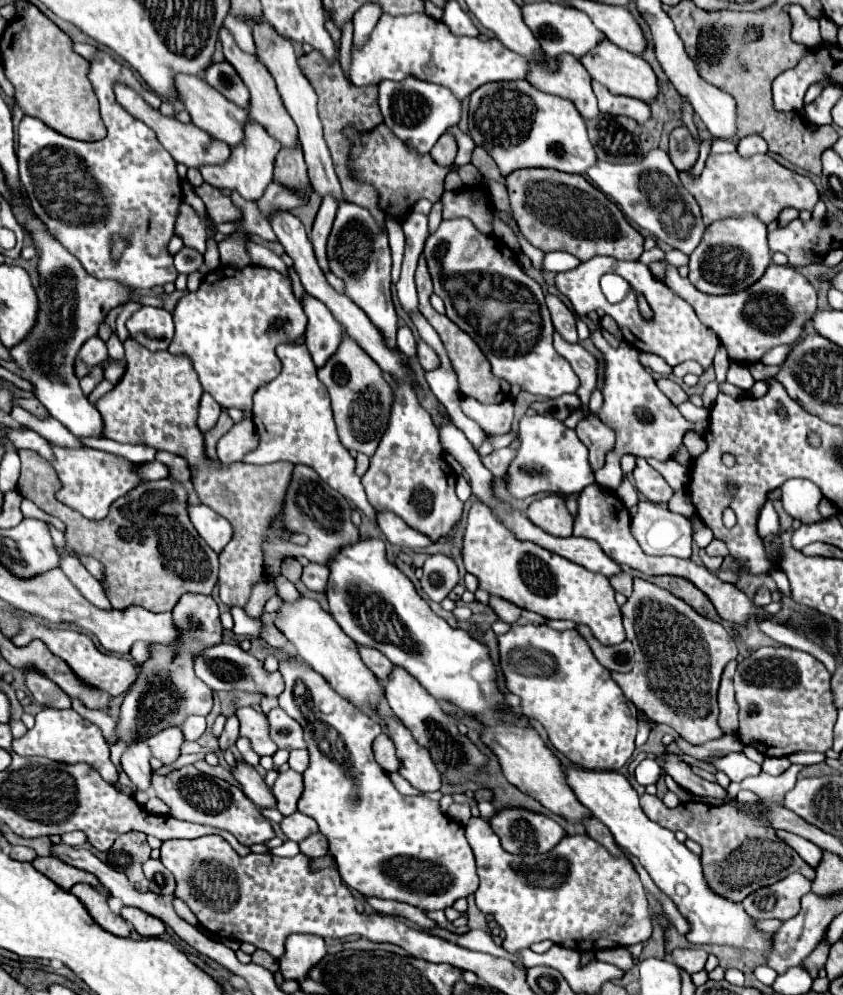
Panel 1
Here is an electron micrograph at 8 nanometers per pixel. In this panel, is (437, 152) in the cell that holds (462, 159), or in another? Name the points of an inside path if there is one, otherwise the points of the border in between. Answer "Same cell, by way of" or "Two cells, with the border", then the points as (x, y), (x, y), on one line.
Two cells, with the border (448, 132), (456, 136), (458, 144), (458, 152), (452, 167)

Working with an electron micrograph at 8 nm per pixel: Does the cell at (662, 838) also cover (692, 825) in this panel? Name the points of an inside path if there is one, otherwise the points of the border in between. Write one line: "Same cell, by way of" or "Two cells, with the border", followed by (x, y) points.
Two cells, with the border (639, 796), (642, 811), (647, 815), (647, 818), (675, 833)

